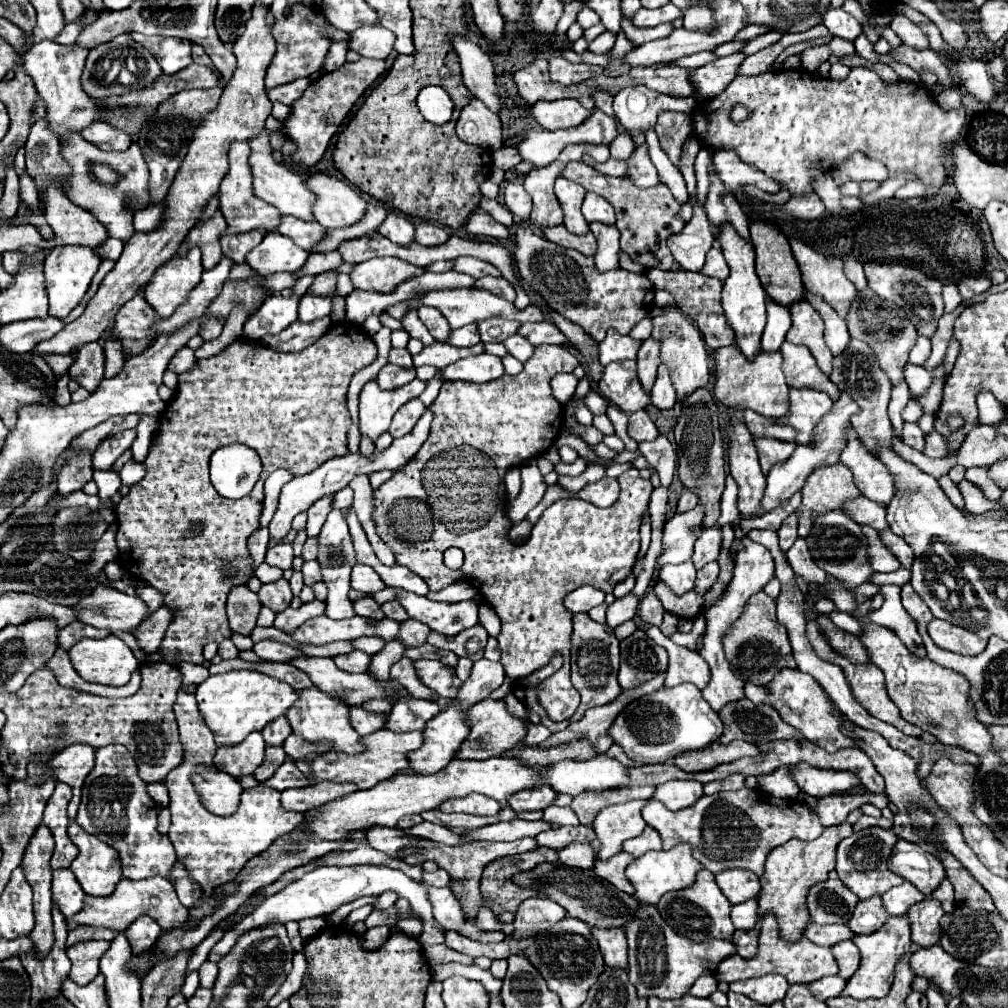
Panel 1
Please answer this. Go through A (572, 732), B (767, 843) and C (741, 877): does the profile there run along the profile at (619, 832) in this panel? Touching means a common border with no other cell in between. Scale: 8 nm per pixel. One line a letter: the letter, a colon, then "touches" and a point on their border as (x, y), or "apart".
A: apart
B: touches (642, 815)
C: apart

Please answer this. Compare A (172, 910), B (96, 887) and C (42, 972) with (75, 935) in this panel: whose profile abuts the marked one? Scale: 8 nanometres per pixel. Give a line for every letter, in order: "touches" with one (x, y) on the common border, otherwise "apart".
A: touches (93, 926)
B: apart
C: touches (66, 938)

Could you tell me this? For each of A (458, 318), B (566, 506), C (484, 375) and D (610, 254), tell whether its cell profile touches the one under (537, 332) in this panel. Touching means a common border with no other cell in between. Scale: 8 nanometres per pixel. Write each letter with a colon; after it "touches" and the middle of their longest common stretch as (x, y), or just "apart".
A: touches (532, 321)
B: touches (551, 343)
C: apart
D: apart

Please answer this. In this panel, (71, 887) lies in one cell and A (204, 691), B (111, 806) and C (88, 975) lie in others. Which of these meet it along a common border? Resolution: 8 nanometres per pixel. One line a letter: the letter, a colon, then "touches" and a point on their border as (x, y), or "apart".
A: apart
B: apart
C: apart

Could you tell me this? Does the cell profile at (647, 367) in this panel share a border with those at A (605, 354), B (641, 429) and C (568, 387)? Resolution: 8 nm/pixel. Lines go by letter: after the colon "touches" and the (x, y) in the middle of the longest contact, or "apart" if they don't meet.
A: touches (637, 350)
B: apart
C: apart

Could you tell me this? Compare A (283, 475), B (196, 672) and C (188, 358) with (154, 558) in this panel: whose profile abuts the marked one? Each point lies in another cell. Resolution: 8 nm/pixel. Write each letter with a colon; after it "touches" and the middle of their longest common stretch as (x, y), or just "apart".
A: touches (263, 488)
B: touches (188, 662)
C: touches (190, 369)

